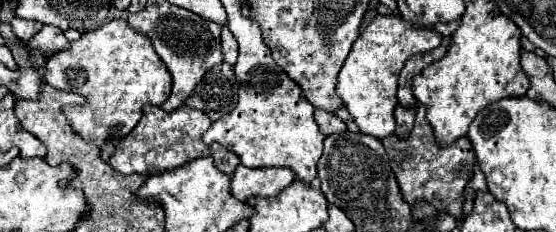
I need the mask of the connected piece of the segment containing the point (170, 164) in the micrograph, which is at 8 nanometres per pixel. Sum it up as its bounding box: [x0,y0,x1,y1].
[113,106,239,174]

